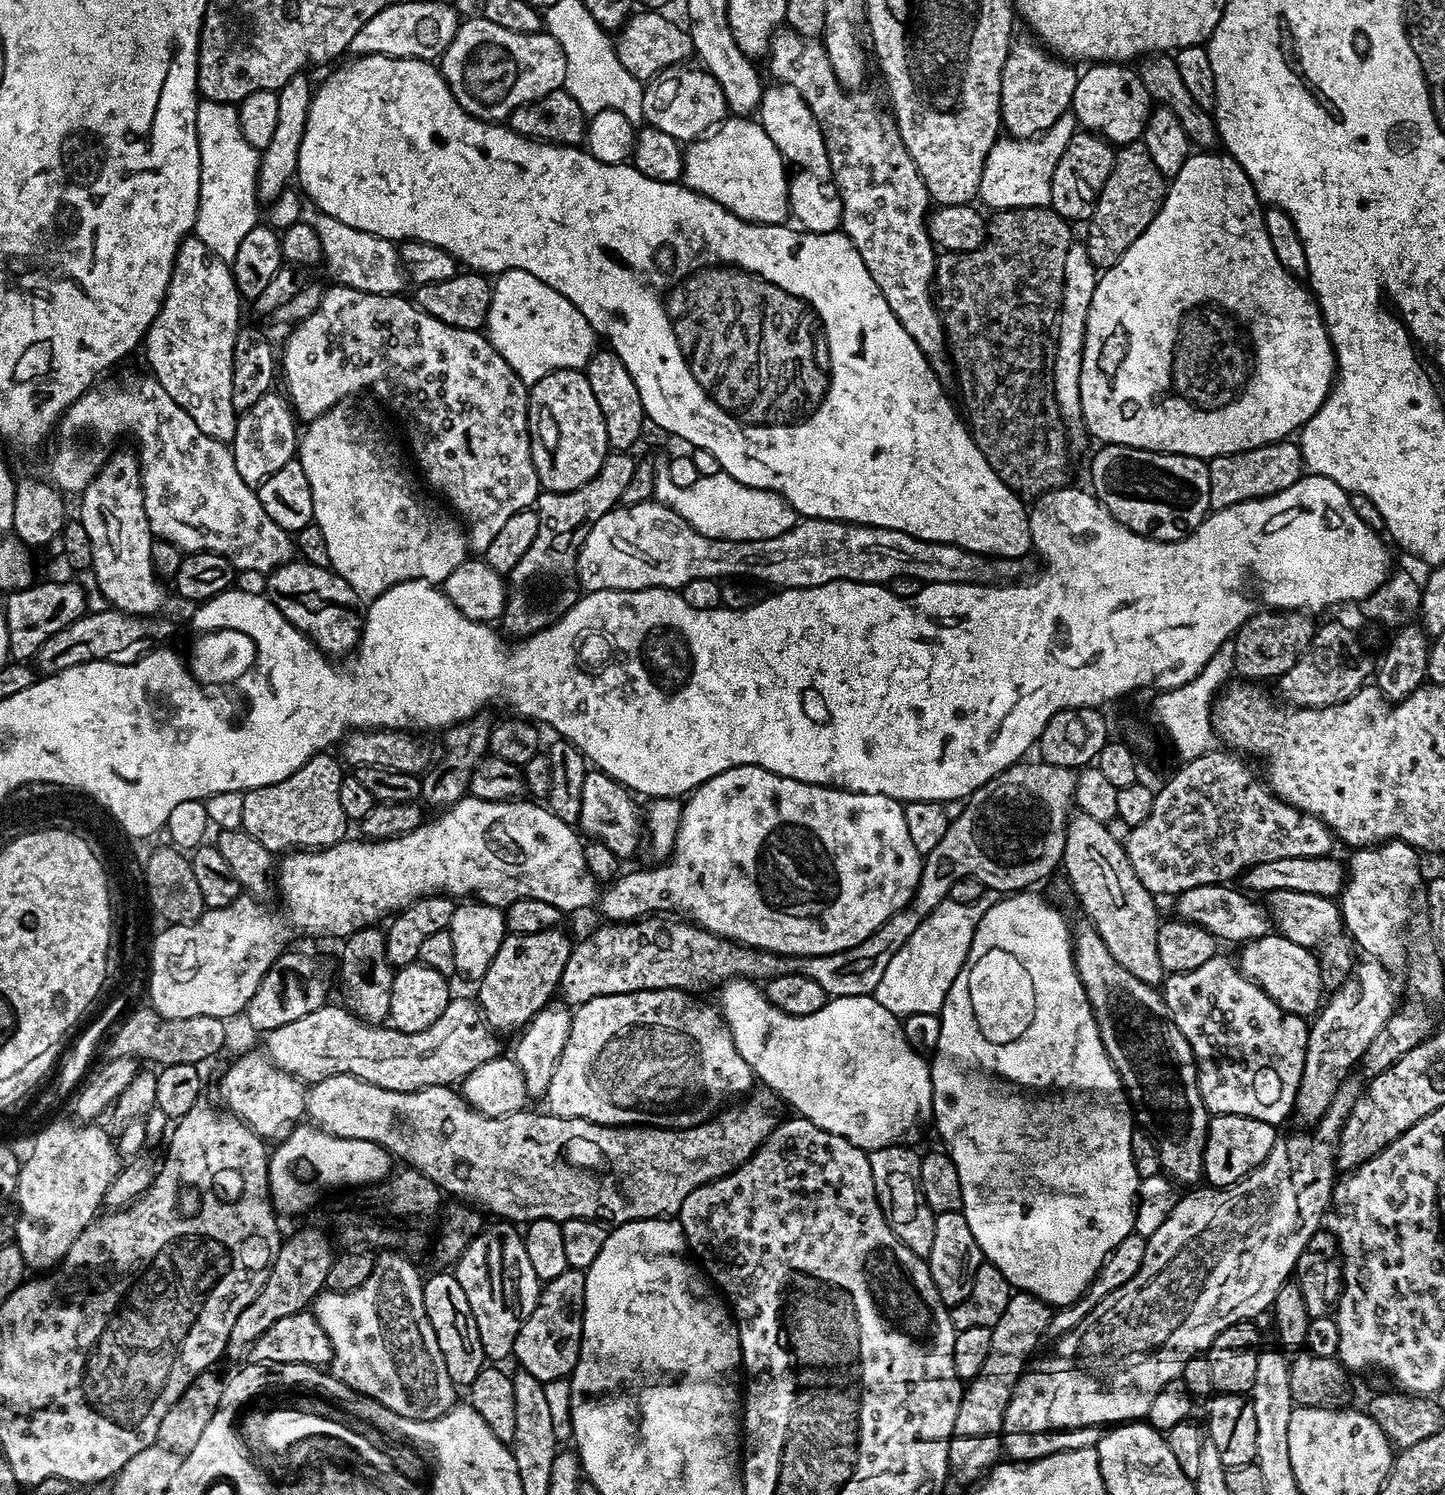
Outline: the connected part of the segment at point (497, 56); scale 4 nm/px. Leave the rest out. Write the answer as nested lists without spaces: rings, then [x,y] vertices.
[[[468,18],[439,57],[438,67],[462,110],[479,120],[504,122],[518,106],[564,88],[566,54],[551,31],[518,34],[483,18]]]

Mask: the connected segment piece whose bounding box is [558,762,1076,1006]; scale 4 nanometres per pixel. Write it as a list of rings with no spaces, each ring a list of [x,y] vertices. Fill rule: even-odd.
[[[1043,762],[1028,763],[1011,764],[965,799],[963,813],[949,823],[942,842],[938,842],[938,846],[934,846],[934,850],[930,850],[930,854],[923,857],[924,865],[920,871],[920,881],[913,900],[908,903],[907,908],[895,912],[885,924],[878,926],[878,930],[874,930],[870,938],[858,942],[858,946],[850,946],[850,950],[825,956],[780,956],[776,952],[736,944],[691,922],[679,918],[665,918],[660,914],[646,916],[643,920],[604,922],[597,932],[590,933],[581,944],[577,943],[573,947],[570,958],[566,962],[566,970],[562,970],[562,978],[558,985],[559,995],[561,997],[564,995],[563,1003],[568,1006],[579,1006],[590,1002],[590,998],[627,992],[645,992],[655,988],[677,988],[683,992],[696,994],[703,984],[720,986],[737,978],[767,982],[773,976],[799,972],[813,982],[818,982],[818,986],[826,990],[829,998],[873,995],[875,987],[882,979],[882,974],[886,971],[887,963],[894,954],[898,953],[898,950],[902,949],[902,946],[908,943],[919,924],[943,900],[948,899],[950,886],[954,886],[958,878],[973,876],[984,884],[985,889],[993,888],[1001,894],[1015,894],[1031,889],[1039,880],[1046,879],[1055,868],[1057,871],[1061,867],[1066,846],[1066,826],[1070,809],[1074,804],[1072,795],[1076,785],[1076,772],[1071,768]]]

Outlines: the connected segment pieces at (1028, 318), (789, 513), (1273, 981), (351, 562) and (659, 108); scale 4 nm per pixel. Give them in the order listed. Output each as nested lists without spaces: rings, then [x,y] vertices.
[[[1051,206],[1046,208],[1005,208],[1003,210],[993,211],[986,220],[986,235],[984,244],[978,246],[978,250],[973,252],[944,252],[937,255],[936,258],[936,275],[934,277],[934,299],[936,301],[936,310],[940,314],[940,325],[944,328],[944,339],[946,341],[946,351],[950,357],[950,363],[954,369],[954,380],[960,383],[960,400],[959,403],[964,403],[963,411],[966,413],[966,423],[968,431],[972,433],[972,441],[978,446],[978,450],[982,450],[982,454],[986,458],[986,462],[990,462],[990,466],[994,470],[994,474],[998,474],[998,478],[1002,482],[1006,482],[1006,486],[1010,491],[1015,492],[1021,498],[1039,498],[1045,492],[1052,492],[1055,488],[1065,487],[1069,483],[1068,480],[1068,448],[1064,445],[1066,433],[1064,431],[1064,419],[1060,417],[1058,406],[1054,402],[1054,394],[1052,393],[1052,382],[1050,379],[1050,329],[1055,325],[1056,314],[1060,311],[1060,298],[1062,296],[1062,286],[1064,285],[1064,275],[1066,274],[1066,254],[1070,250],[1070,246],[1074,243],[1074,236],[1070,229],[1069,221],[1064,220]]]
[[[657,471],[654,496],[659,503],[672,508],[694,530],[711,540],[774,538],[798,522],[794,509],[777,492],[746,486],[721,471],[709,477],[698,476],[697,481],[685,489],[674,486],[667,471]]]
[[[1269,934],[1243,945],[1239,952],[1240,971],[1253,980],[1283,1012],[1312,1018],[1320,1011],[1326,996],[1326,985],[1317,953],[1313,949],[1298,946],[1298,942],[1290,942],[1290,938],[1285,936]]]
[[[337,406],[323,412],[318,419],[307,421],[298,440],[298,459],[310,482],[314,498],[313,521],[326,538],[330,567],[362,598],[375,598],[395,584],[407,580],[425,580],[428,584],[443,585],[454,570],[469,555],[465,529],[447,507],[435,504],[427,491],[420,492],[417,477],[408,473],[404,460],[392,452],[384,441],[384,432],[364,412],[356,408]]]
[[[683,64],[660,71],[645,83],[642,96],[643,121],[649,127],[662,130],[664,134],[669,134],[682,144],[703,137],[727,117],[729,109],[719,77],[698,66],[688,67],[689,65]]]

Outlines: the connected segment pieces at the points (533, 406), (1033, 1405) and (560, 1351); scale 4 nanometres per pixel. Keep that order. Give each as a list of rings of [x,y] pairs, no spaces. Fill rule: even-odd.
[[[574,368],[547,372],[537,384],[529,387],[528,433],[534,470],[540,479],[541,489],[546,492],[569,492],[586,486],[586,482],[590,482],[590,478],[594,478],[598,470],[602,470],[604,459],[610,451],[602,409],[594,398],[585,373]]]
[[[1345,1082],[1340,1085],[1334,1094],[1332,1105],[1326,1110],[1319,1124],[1315,1125],[1314,1130],[1300,1130],[1304,1132],[1298,1133],[1297,1136],[1281,1135],[1277,1139],[1276,1145],[1270,1150],[1270,1154],[1266,1154],[1266,1162],[1259,1164],[1250,1175],[1243,1176],[1237,1184],[1232,1184],[1229,1188],[1196,1186],[1185,1191],[1188,1193],[1185,1196],[1183,1193],[1177,1199],[1174,1210],[1170,1210],[1170,1218],[1166,1218],[1166,1222],[1162,1222],[1162,1226],[1158,1226],[1158,1230],[1154,1230],[1154,1234],[1147,1237],[1146,1255],[1142,1257],[1142,1266],[1138,1266],[1138,1274],[1134,1274],[1134,1278],[1130,1278],[1130,1282],[1126,1282],[1126,1286],[1122,1286],[1118,1290],[1114,1290],[1114,1294],[1102,1298],[1102,1302],[1098,1302],[1098,1306],[1094,1306],[1094,1310],[1090,1310],[1090,1314],[1086,1314],[1086,1318],[1082,1318],[1082,1322],[1078,1322],[1078,1326],[1074,1326],[1074,1330],[1064,1333],[1053,1343],[1056,1345],[1053,1346],[1049,1356],[1042,1357],[1040,1361],[1037,1359],[1016,1383],[1010,1402],[1004,1407],[1004,1430],[1002,1433],[1003,1451],[1007,1455],[1009,1452],[1012,1455],[1009,1457],[1013,1461],[1027,1462],[1049,1456],[1055,1452],[1069,1452],[1072,1448],[1090,1448],[1100,1439],[1101,1430],[1117,1424],[1143,1421],[1150,1410],[1150,1402],[1154,1402],[1158,1390],[1162,1390],[1162,1386],[1166,1386],[1166,1382],[1180,1379],[1186,1362],[1190,1362],[1190,1358],[1194,1358],[1198,1354],[1207,1353],[1214,1338],[1218,1338],[1218,1334],[1222,1330],[1226,1330],[1226,1326],[1234,1326],[1243,1320],[1255,1321],[1257,1319],[1255,1316],[1260,1316],[1263,1312],[1265,1315],[1271,1309],[1278,1290],[1282,1290],[1282,1286],[1289,1283],[1290,1277],[1295,1273],[1298,1258],[1302,1254],[1302,1250],[1306,1250],[1306,1242],[1310,1242],[1310,1238],[1315,1232],[1321,1231],[1322,1221],[1329,1211],[1332,1202],[1332,1189],[1338,1179],[1335,1143],[1339,1140],[1340,1133],[1344,1131],[1344,1124],[1348,1121],[1348,1117],[1352,1115],[1356,1097],[1362,1091],[1361,1085],[1352,1083]]]
[[[568,1268],[561,1276],[547,1281],[540,1289],[540,1297],[518,1338],[512,1356],[525,1372],[539,1380],[563,1380],[571,1377],[580,1357],[580,1335],[584,1321],[584,1272]]]

